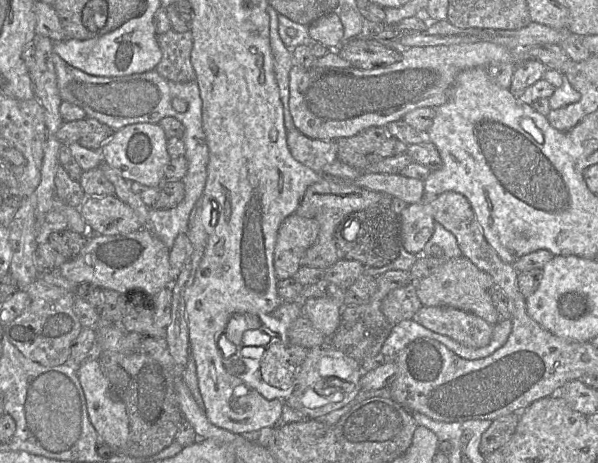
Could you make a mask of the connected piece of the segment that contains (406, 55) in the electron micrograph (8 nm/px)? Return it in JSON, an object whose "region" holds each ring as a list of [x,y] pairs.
{"region":[[[481,41],[469,44],[410,47],[403,51],[400,61],[374,69],[302,68],[293,65],[289,73],[289,110],[295,127],[305,136],[320,140],[338,140],[351,137],[370,127],[383,126],[400,120],[404,115],[421,107],[438,107],[450,94],[457,75],[467,69],[488,67],[502,62],[518,64],[528,58],[528,47],[508,49],[504,46]]]}

